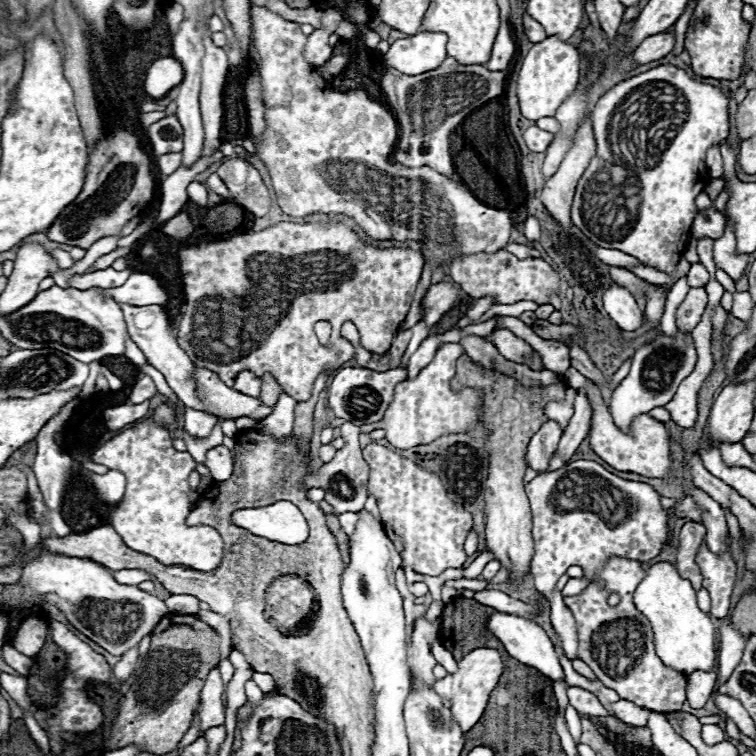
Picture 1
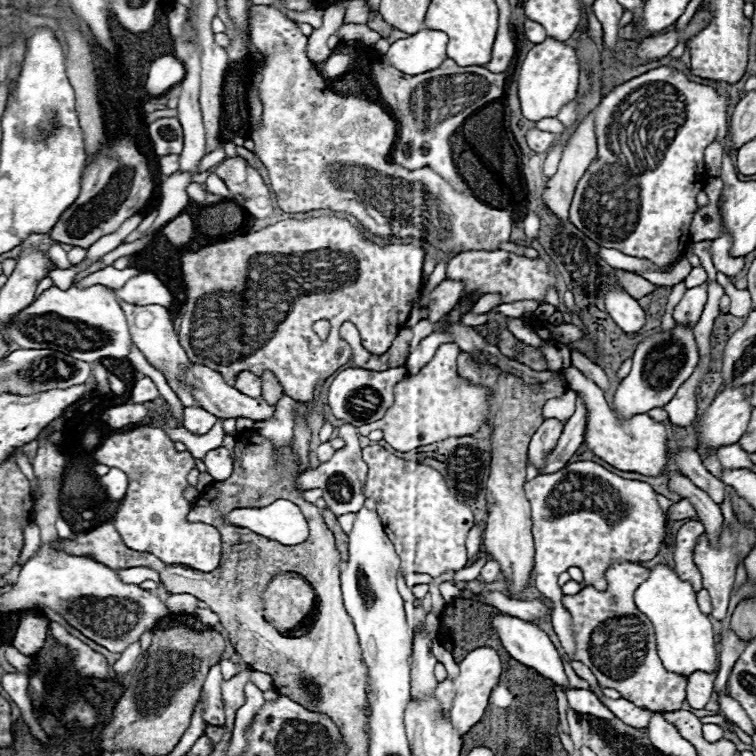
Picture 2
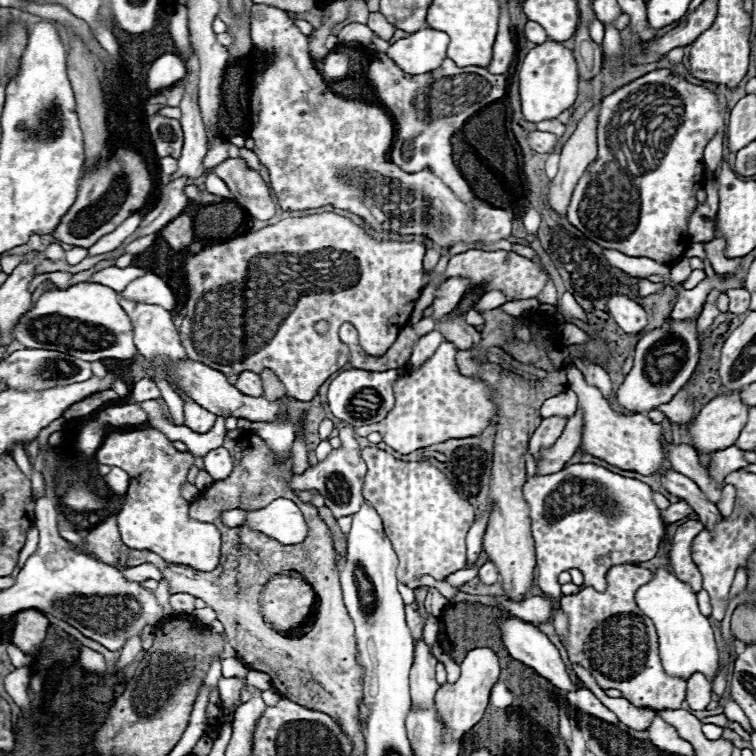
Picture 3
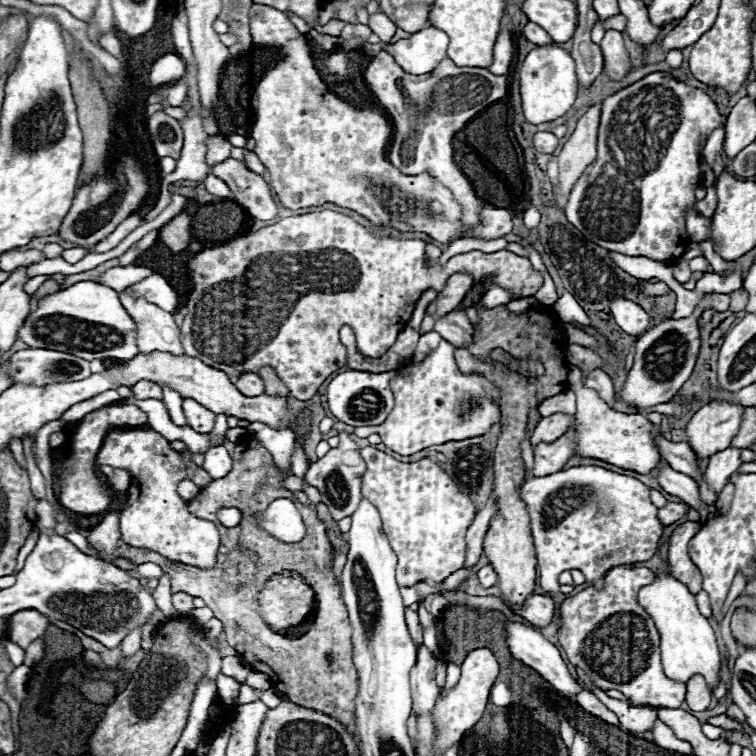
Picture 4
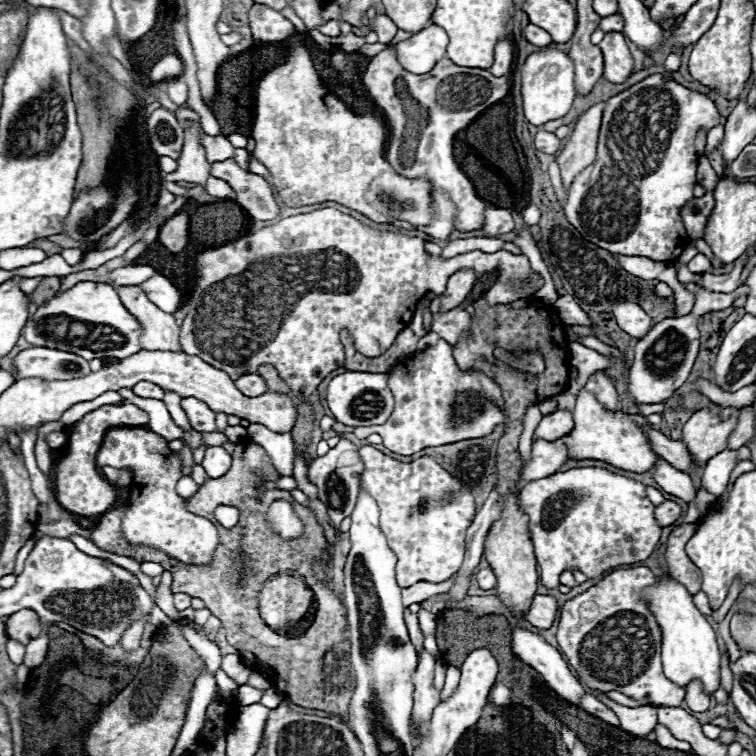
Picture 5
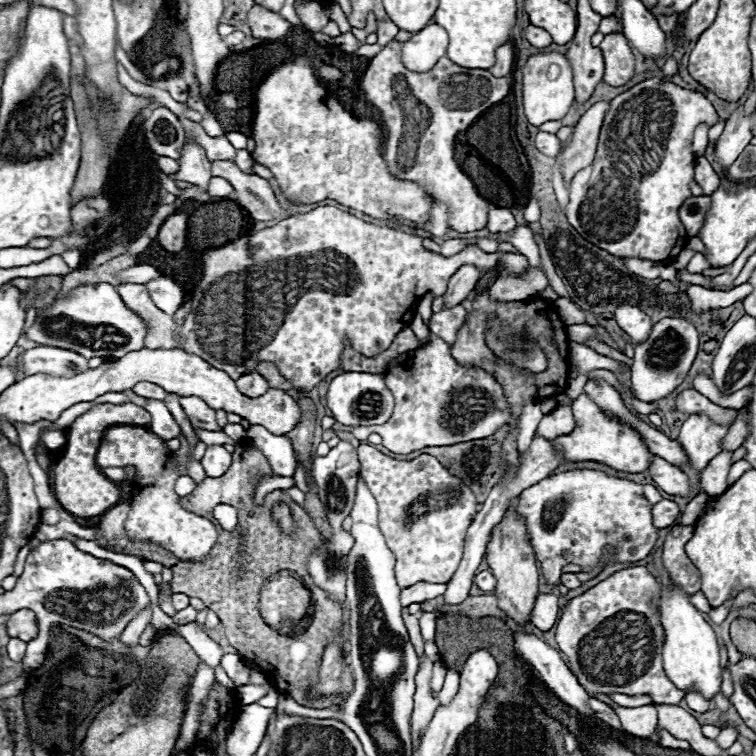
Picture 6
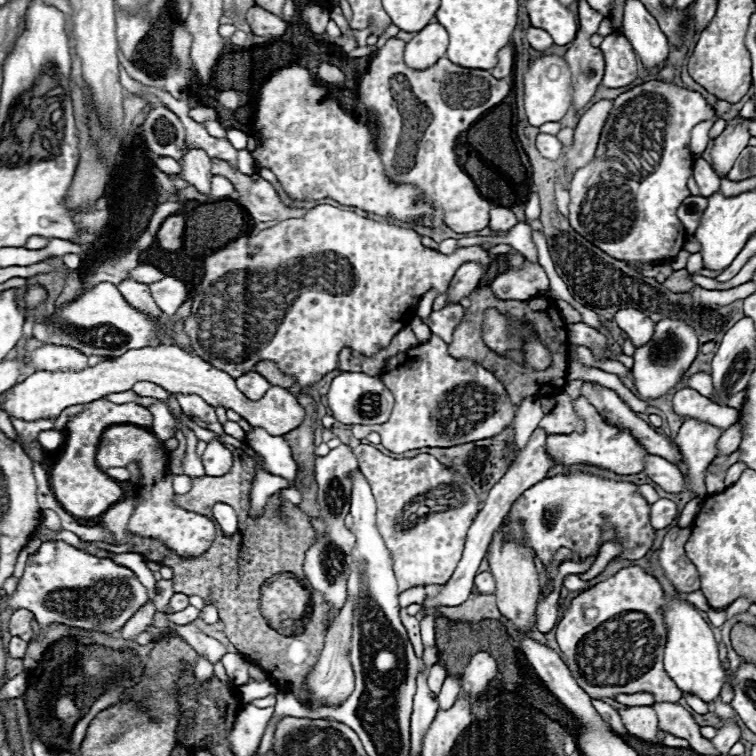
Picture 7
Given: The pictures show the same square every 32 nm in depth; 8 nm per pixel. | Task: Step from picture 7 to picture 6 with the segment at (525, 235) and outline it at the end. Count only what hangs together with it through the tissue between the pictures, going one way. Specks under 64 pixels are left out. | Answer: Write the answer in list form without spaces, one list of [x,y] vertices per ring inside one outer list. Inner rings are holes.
[[[518,226],[506,242],[514,244],[514,246],[518,248],[518,252],[528,258],[530,266],[544,270],[544,266],[542,266],[542,262],[540,262],[538,246],[536,246],[536,242],[534,242],[534,234],[532,234],[532,230],[530,230],[528,226]]]

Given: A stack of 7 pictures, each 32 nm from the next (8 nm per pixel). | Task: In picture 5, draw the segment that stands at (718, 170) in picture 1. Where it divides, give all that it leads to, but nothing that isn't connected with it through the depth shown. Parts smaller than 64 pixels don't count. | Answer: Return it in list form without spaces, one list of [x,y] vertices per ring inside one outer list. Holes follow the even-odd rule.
[[[718,124],[716,128],[712,128],[712,130],[708,132],[704,156],[710,156],[710,154],[714,154],[714,152],[718,150],[718,146],[720,146],[720,142],[722,142],[722,136],[724,136],[724,126],[722,126],[722,124]]]

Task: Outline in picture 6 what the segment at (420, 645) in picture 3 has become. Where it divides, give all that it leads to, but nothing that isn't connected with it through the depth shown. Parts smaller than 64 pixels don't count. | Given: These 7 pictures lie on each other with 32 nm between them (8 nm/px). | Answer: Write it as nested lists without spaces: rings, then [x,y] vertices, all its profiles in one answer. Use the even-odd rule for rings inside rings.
[[[422,656],[420,668],[418,668],[416,678],[414,678],[414,682],[416,682],[414,712],[412,712],[412,740],[414,740],[414,748],[418,748],[422,730],[424,730],[426,724],[432,720],[434,710],[440,706],[440,702],[438,702],[438,692],[434,692],[434,690],[430,688],[432,666],[434,666],[434,662],[432,662],[428,656]]]

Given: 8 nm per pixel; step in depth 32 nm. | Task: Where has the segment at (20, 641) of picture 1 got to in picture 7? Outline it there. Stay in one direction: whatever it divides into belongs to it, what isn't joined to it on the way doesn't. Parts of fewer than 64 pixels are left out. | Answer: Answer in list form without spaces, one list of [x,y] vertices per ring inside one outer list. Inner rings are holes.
[[[20,608],[20,610],[16,610],[16,612],[12,614],[12,618],[10,618],[10,622],[8,622],[8,632],[10,632],[12,636],[18,636],[18,638],[26,640],[26,642],[32,640],[34,630],[32,630],[32,624],[26,622],[26,608]]]

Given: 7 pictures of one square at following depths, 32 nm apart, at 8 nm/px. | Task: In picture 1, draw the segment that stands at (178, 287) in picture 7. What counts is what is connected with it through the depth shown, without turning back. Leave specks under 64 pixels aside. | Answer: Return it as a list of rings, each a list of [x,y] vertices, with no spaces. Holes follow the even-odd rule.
[[[142,272],[132,274],[124,286],[102,290],[102,294],[114,298],[118,304],[130,304],[130,306],[148,306],[148,304],[164,306],[168,302],[168,294],[160,284],[160,280],[152,274]]]

